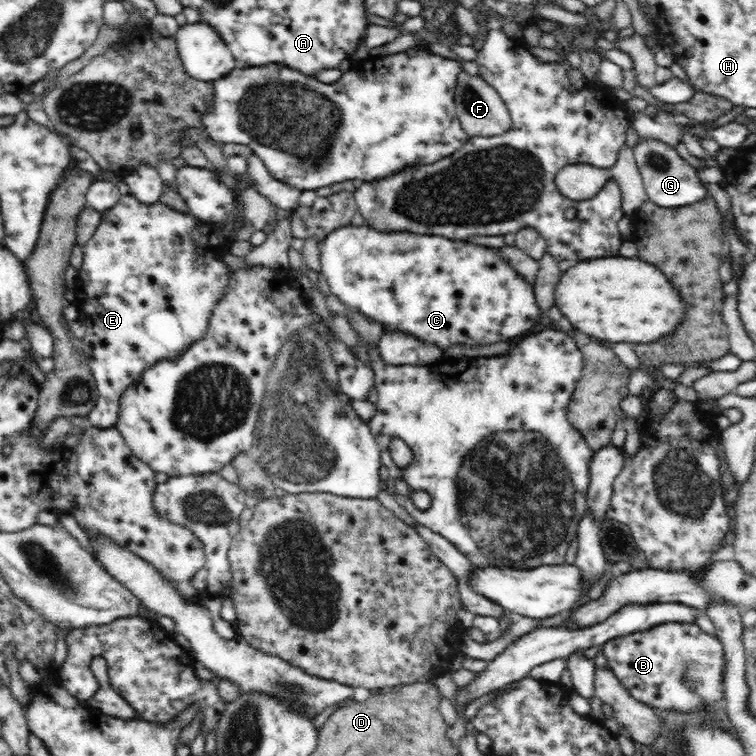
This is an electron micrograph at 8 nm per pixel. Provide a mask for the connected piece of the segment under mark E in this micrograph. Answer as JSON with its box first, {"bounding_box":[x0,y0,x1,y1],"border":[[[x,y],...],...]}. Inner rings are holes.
{"bounding_box":[72,165,253,429],"border":[[[224,165],[214,168],[214,171],[216,171],[216,175],[220,177],[220,181],[222,181],[224,185],[228,185],[228,187],[237,194],[237,199],[239,200],[239,216],[235,218],[232,223],[204,223],[204,221],[200,221],[200,218],[185,216],[184,214],[174,212],[172,208],[160,202],[146,205],[129,194],[122,194],[116,206],[112,206],[110,210],[103,212],[102,222],[100,222],[98,229],[94,232],[92,238],[88,240],[88,243],[82,247],[84,260],[80,269],[77,270],[78,278],[75,280],[73,287],[73,291],[78,296],[74,298],[72,304],[80,311],[79,320],[86,326],[86,335],[83,338],[83,349],[88,357],[89,367],[97,382],[99,392],[99,397],[94,408],[92,408],[91,412],[88,412],[86,416],[93,424],[93,427],[99,427],[100,429],[114,427],[119,415],[119,398],[122,396],[124,389],[127,389],[135,380],[139,379],[141,374],[147,368],[154,366],[156,362],[163,361],[164,359],[178,358],[190,344],[196,344],[196,342],[202,340],[202,338],[206,336],[206,332],[208,332],[208,321],[213,306],[225,295],[232,277],[232,272],[220,261],[220,257],[225,252],[228,252],[230,244],[238,240],[235,239],[230,232],[244,227],[244,203],[242,203],[239,188],[248,183],[253,185],[253,181],[247,176],[247,173],[230,173],[226,170]]]}

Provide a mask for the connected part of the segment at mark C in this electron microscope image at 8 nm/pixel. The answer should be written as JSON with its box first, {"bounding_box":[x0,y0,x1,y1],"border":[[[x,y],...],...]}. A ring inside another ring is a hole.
{"bounding_box":[319,226,542,349],"border":[[[344,226],[330,232],[322,242],[319,242],[321,273],[326,278],[330,292],[337,296],[345,306],[363,314],[366,321],[374,320],[384,326],[384,333],[400,332],[404,335],[416,337],[416,339],[430,345],[447,349],[453,344],[466,344],[468,346],[486,346],[497,342],[507,342],[508,338],[527,336],[527,333],[540,322],[542,311],[534,296],[534,285],[520,277],[500,254],[497,248],[480,246],[467,241],[451,240],[442,236],[428,234],[413,234],[412,232],[381,232],[370,226]]]}

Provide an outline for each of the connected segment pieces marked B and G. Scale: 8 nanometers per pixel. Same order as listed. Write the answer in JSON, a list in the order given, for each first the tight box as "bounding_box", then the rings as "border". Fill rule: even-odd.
[{"bounding_box":[602,622,725,713],"border":[[[664,622],[652,628],[616,637],[602,647],[607,665],[632,697],[658,711],[690,713],[701,707],[714,708],[723,704],[725,689],[724,645],[715,634],[707,634],[692,622]]]},{"bounding_box":[632,138,708,208],"border":[[[642,138],[632,150],[648,199],[653,204],[662,208],[689,206],[708,197],[705,185],[698,178],[697,170],[678,155],[674,145],[652,138]]]}]

